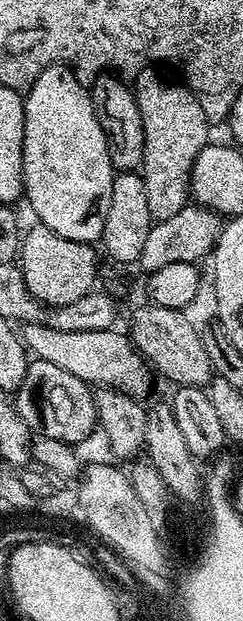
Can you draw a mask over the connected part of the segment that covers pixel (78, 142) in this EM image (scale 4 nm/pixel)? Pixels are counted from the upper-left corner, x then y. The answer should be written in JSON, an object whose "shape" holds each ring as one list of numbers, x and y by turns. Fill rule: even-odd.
{"shape":[[61,63,46,67,46,71,42,71,42,75,38,75,38,79,27,89,24,97,24,197,26,202,28,201,29,207,32,208,33,215,36,216,33,218,39,224,50,227,50,231,58,231,58,235,62,235,62,239,74,239,89,243,99,242,104,236,106,211,110,211,110,195,113,187,114,170,110,163,110,151,106,147,106,135,102,131,102,123,98,123,96,118,91,92,74,76,67,65]]}

